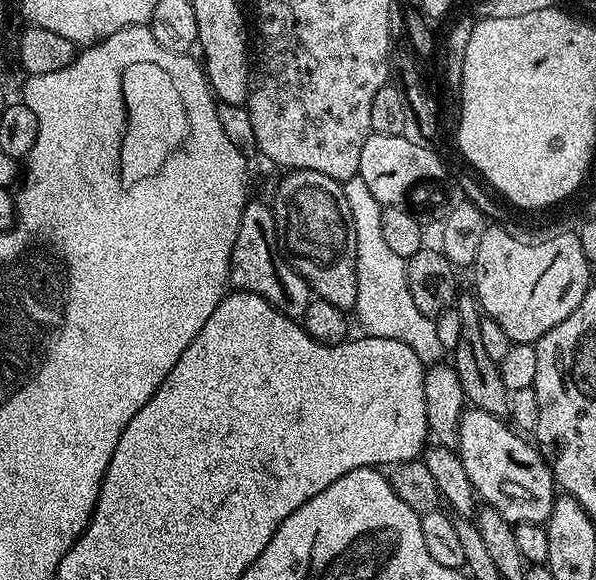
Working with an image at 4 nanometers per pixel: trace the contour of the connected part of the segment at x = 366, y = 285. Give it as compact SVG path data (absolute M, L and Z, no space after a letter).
M362 176L354 177L346 182L345 188L349 207L355 224L357 235L357 303L354 316L359 316L359 325L366 336L381 341L400 341L407 349L415 352L415 358L430 367L444 360L445 351L441 347L441 335L437 335L435 322L423 314L413 303L413 295L409 295L409 279L407 263L404 257L397 255L389 247L381 232L381 202L373 192L372 186L363 182Z

